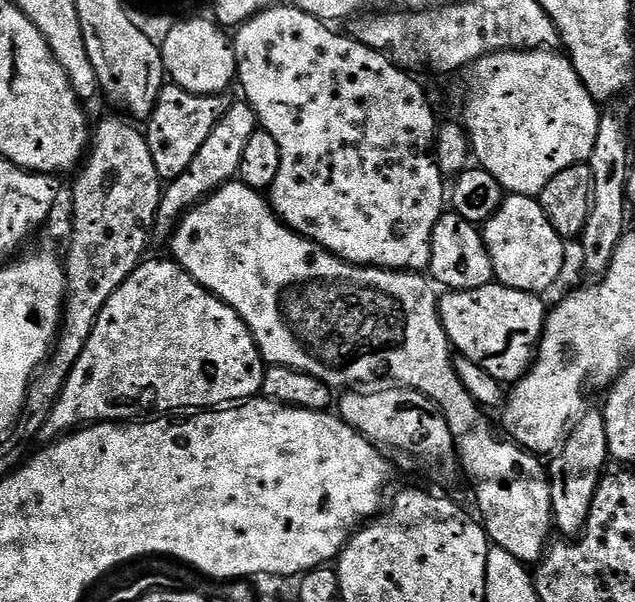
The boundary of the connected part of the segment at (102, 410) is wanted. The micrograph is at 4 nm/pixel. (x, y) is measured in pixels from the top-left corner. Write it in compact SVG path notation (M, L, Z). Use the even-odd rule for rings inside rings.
M149 258L130 274L127 282L123 282L123 286L119 286L119 290L115 290L115 294L111 294L111 298L107 298L107 306L103 306L99 318L93 324L91 334L87 338L87 346L83 346L83 354L79 354L75 366L69 371L63 390L53 404L53 409L47 418L47 422L41 428L40 439L45 442L52 442L62 434L68 434L94 422L129 422L134 418L144 417L146 414L177 412L180 408L217 410L222 406L232 405L234 402L254 399L260 393L262 375L263 361L261 352L257 349L255 338L251 334L249 327L243 322L243 318L239 318L239 314L235 310L231 310L231 306L227 306L227 302L223 302L218 296L208 292L199 282L195 282L195 278L191 278L191 274L187 274L187 270L180 268L176 260L172 258L152 260L152 258Z

